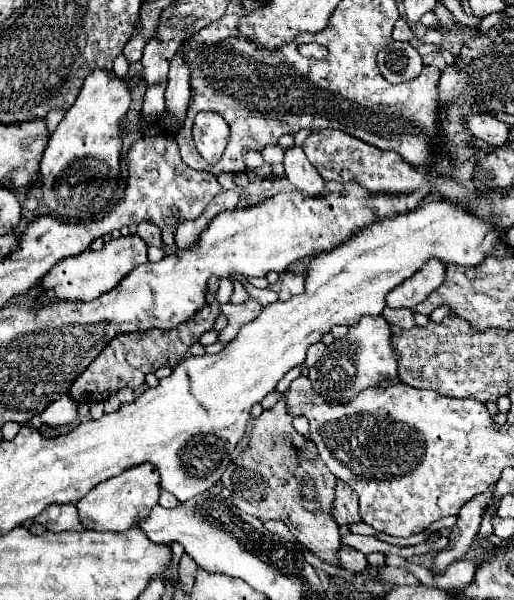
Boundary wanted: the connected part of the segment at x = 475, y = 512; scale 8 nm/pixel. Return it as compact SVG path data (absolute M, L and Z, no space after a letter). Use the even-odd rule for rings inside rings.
M493 486L485 492L481 492L479 496L475 496L473 500L469 500L459 516L457 516L457 524L451 528L451 536L449 536L449 544L445 550L441 550L431 564L433 572L443 572L449 564L457 562L459 558L463 558L467 554L467 550L471 548L471 544L475 542L475 536L479 532L479 524L481 524L481 514L483 508L487 506L487 502L493 496Z

